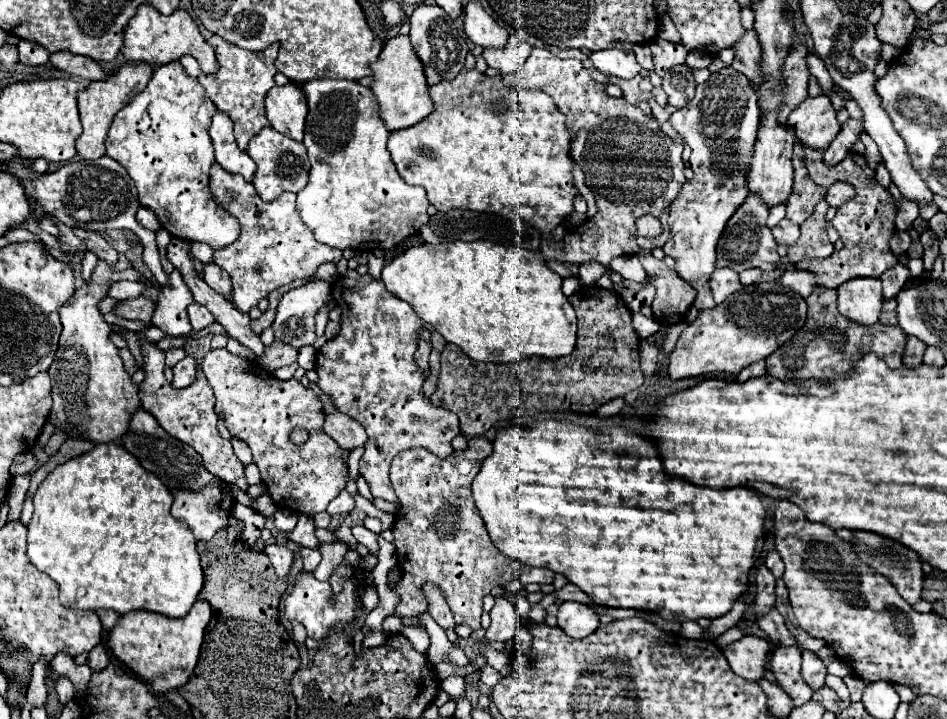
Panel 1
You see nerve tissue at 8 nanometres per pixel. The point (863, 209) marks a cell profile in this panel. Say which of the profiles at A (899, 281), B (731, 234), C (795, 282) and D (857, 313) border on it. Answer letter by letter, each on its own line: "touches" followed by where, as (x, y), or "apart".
A: touches (887, 269)
B: apart
C: touches (811, 273)
D: touches (856, 277)

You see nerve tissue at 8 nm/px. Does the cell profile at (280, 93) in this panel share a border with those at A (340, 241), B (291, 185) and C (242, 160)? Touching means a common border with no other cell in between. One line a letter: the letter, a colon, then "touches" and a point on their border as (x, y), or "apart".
A: touches (307, 110)
B: touches (283, 134)
C: apart

